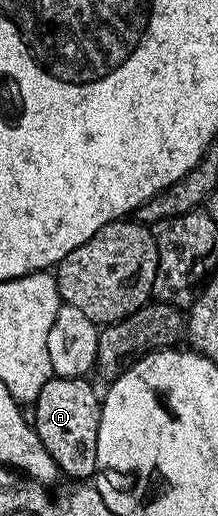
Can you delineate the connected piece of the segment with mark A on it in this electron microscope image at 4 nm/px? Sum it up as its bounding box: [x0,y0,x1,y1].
[33,377,101,482]

